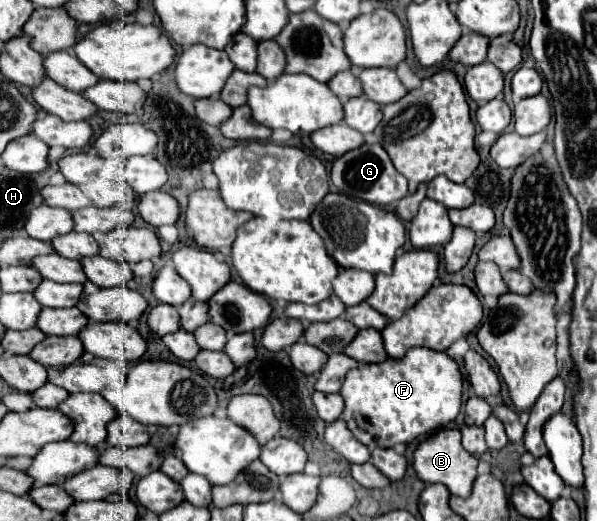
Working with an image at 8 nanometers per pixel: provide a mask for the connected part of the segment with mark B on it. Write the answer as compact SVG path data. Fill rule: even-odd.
M438 429L436 433L428 435L414 451L414 469L424 483L442 483L450 489L452 495L468 497L472 493L472 483L476 479L478 459L462 447L460 439L460 429Z

